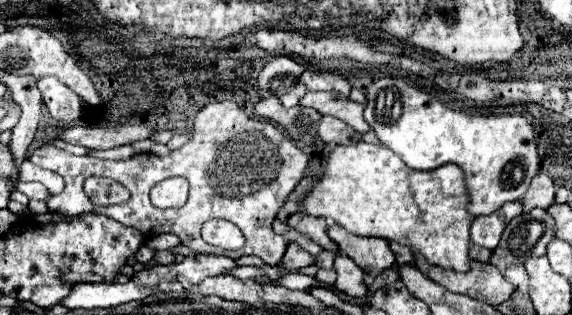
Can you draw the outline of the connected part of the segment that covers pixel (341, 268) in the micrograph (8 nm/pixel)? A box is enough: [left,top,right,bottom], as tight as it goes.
[334,254,368,298]

